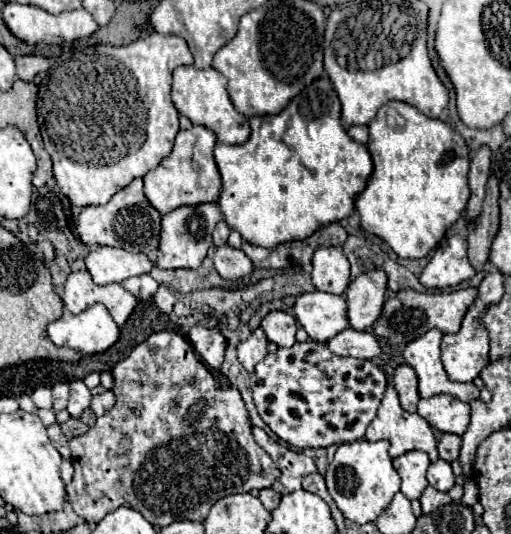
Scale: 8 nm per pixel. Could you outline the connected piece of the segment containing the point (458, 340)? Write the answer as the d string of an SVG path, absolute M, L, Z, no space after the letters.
M478 297L470 305L470 309L468 309L464 321L462 321L460 331L454 333L454 335L442 337L442 365L444 365L450 381L458 381L458 383L460 381L474 381L480 375L480 371L488 365L490 345L488 345L488 331L482 323L482 315L492 303L494 303L492 297Z

